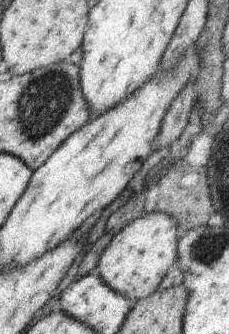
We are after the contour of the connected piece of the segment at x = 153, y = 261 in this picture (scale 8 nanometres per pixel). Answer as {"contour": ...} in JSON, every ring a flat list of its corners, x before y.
{"contour":[[160,212,145,213,115,234,100,256,96,273,104,283,130,303,146,299,162,283,177,259,178,219]]}

